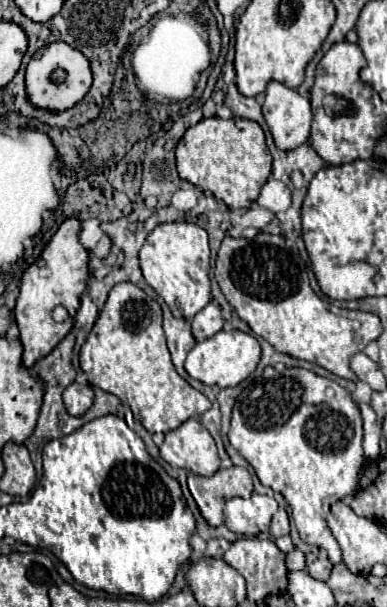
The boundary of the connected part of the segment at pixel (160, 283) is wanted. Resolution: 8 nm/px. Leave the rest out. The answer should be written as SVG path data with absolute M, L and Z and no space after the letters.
M163 223L145 239L139 251L145 281L169 305L173 317L193 319L211 301L210 247L207 231L195 223Z

